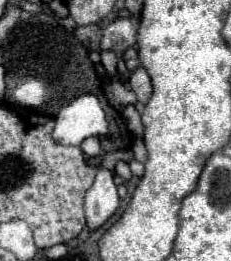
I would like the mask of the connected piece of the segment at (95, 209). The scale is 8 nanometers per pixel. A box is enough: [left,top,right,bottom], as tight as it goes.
[85,169,119,231]

